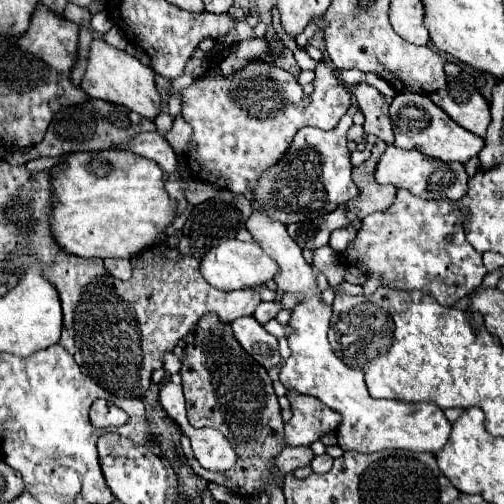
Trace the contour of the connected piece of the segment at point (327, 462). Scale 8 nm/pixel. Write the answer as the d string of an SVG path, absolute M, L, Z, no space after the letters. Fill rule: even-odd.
M323 454L323 456L315 456L313 460L311 460L311 470L313 472L327 472L331 466L333 466L333 458L329 456L329 454Z

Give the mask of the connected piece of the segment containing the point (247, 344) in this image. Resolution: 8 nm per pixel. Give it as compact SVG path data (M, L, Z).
M253 316L233 320L231 330L233 336L237 336L241 348L245 348L245 352L249 352L263 368L269 370L281 362L277 338L267 334Z

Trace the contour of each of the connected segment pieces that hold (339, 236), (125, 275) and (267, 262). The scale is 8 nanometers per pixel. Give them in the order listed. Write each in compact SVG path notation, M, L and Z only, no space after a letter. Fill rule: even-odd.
M353 220L349 228L339 228L335 232L331 232L331 240L329 240L329 246L341 254L347 250L347 244L351 244L355 240L355 234L357 234L357 228L359 228L361 220Z
M105 260L105 268L111 272L111 276L119 280L129 280L131 278L131 264L129 260Z
M225 240L219 246L211 248L209 254L201 260L201 274L203 278L217 290L231 292L231 290L245 290L245 288L259 288L265 286L269 280L277 276L279 268L273 258L269 258L261 246L251 240L251 242L241 242L241 240Z

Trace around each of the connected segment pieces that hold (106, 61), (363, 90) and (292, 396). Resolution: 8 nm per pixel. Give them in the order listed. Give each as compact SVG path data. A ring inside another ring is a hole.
M93 38L87 54L87 68L81 80L81 90L89 98L101 98L113 104L125 104L125 108L153 120L161 108L161 96L155 88L153 70L141 64L135 56L107 44L103 38Z
M355 84L351 88L351 96L357 100L361 112L365 114L365 132L369 136L377 136L379 140L393 144L393 128L389 120L389 104L385 96L371 84Z
M297 392L287 394L293 410L293 418L285 428L285 444L287 446L307 446L319 440L321 434L327 434L339 426L341 416L331 412L317 398L301 396Z

